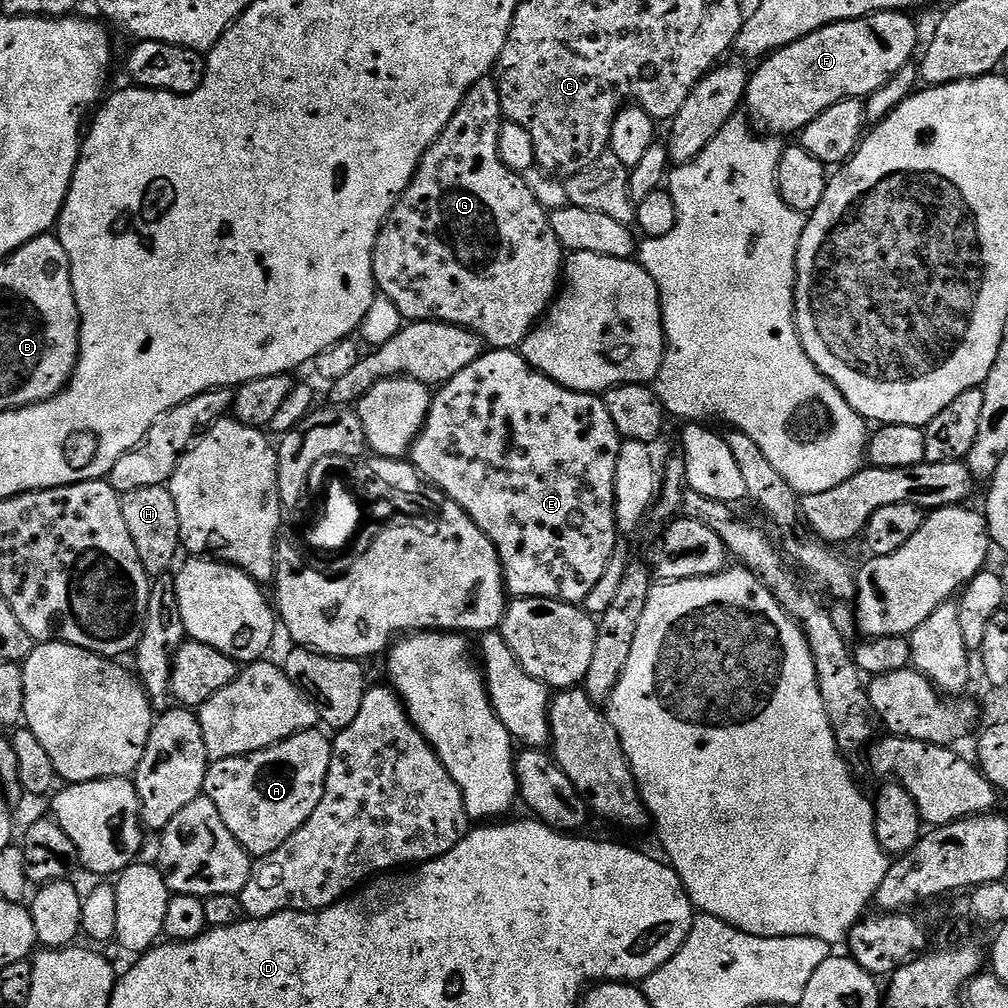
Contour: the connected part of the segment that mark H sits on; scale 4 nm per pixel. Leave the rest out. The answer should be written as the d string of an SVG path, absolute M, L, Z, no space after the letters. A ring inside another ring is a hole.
M146 486L142 490L130 490L121 495L120 505L122 518L126 518L126 527L130 529L130 538L134 538L134 550L138 550L138 558L142 558L142 566L149 577L171 573L177 563L176 555L181 555L182 552L178 506L174 506L171 490L166 486Z

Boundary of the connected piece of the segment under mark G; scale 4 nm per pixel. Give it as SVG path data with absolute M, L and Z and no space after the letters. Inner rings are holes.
M485 78L474 82L474 86L466 94L462 106L454 114L454 118L450 118L446 130L442 130L440 137L426 150L410 186L397 199L395 206L392 207L392 213L381 226L372 255L372 273L376 279L377 289L394 302L394 306L398 308L405 321L437 320L443 324L456 324L459 328L470 329L473 334L484 341L489 349L511 348L516 350L531 334L532 329L548 311L552 301L556 299L558 285L562 280L566 253L561 248L558 238L554 238L548 209L543 208L536 201L534 194L523 181L521 173L505 166L498 154L498 134L503 120L504 111L495 79Z

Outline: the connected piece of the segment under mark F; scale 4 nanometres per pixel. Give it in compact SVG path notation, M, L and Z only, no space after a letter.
M907 11L873 12L857 20L826 26L761 59L748 77L746 112L757 129L777 138L798 134L834 102L874 94L902 66L913 63L916 24Z

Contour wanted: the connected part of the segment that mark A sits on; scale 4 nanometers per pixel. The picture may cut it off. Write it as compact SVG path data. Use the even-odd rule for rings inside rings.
M320 730L299 732L261 752L209 763L203 795L214 802L214 806L218 806L218 814L222 814L226 830L234 834L234 838L248 851L249 856L268 856L278 850L278 846L282 846L290 834L297 832L310 818L310 814L314 814L318 802L322 802L331 757L332 740L329 737L324 737Z

